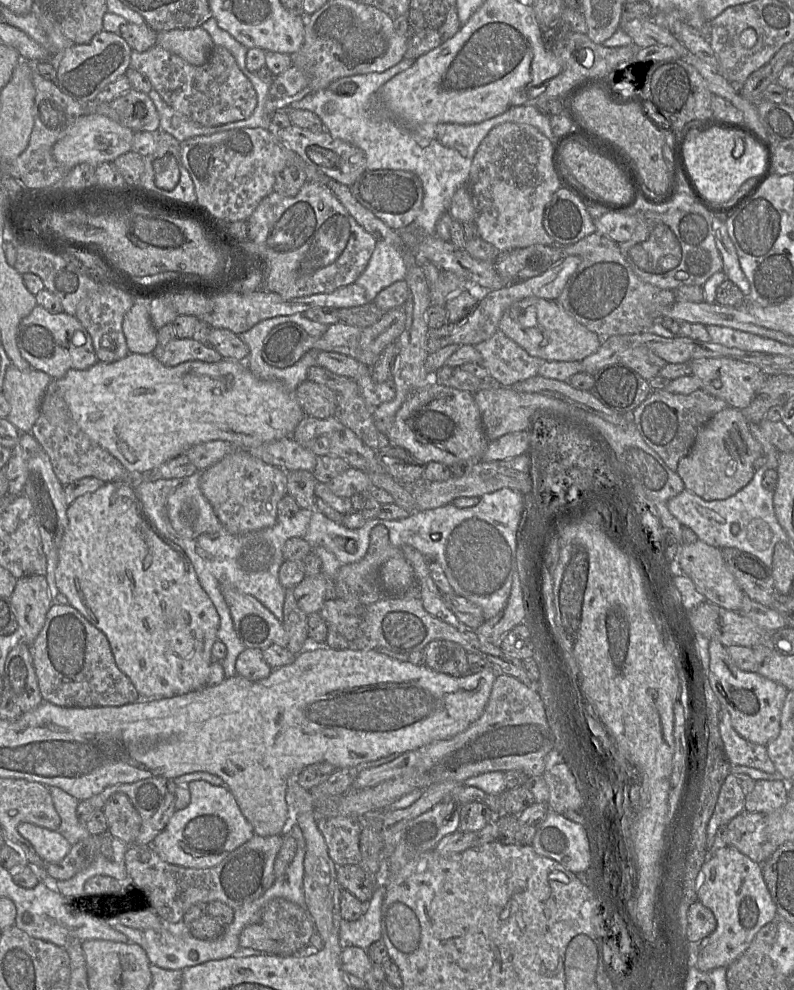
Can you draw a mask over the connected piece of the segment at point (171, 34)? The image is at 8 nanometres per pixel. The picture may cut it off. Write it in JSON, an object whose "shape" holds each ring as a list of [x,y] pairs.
{"shape":[[[202,27],[160,31],[156,44],[194,66],[203,65],[215,47],[211,36]]]}

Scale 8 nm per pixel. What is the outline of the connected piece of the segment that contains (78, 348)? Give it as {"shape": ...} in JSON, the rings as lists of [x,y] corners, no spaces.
{"shape":[[[40,305],[20,322],[17,346],[33,369],[46,372],[53,379],[63,378],[70,369],[86,370],[99,361],[90,334],[75,316],[53,314]]]}

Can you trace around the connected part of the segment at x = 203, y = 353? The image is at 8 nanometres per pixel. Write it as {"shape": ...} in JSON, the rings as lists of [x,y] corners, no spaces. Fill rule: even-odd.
{"shape":[[[174,338],[165,345],[158,344],[152,354],[167,367],[174,367],[188,361],[216,363],[223,359],[210,345],[193,338]]]}

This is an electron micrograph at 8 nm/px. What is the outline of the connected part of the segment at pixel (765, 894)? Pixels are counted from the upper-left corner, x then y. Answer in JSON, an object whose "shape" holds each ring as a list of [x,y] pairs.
{"shape":[[[728,845],[709,855],[696,877],[696,893],[698,900],[713,912],[717,922],[715,930],[699,942],[696,967],[700,971],[728,967],[746,951],[761,927],[776,921],[776,908],[764,882],[761,864],[752,861],[733,846]]]}

